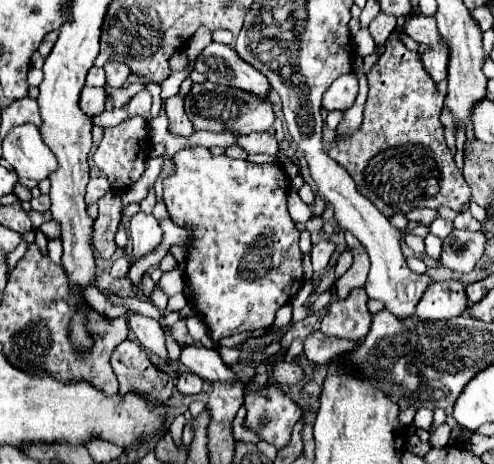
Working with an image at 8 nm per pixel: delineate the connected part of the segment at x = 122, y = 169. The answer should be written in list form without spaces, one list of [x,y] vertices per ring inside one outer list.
[[[131,117],[115,127],[105,129],[105,137],[93,155],[93,163],[107,175],[113,189],[129,187],[137,181],[145,169],[145,159],[149,155],[149,131],[147,121],[143,117]]]

